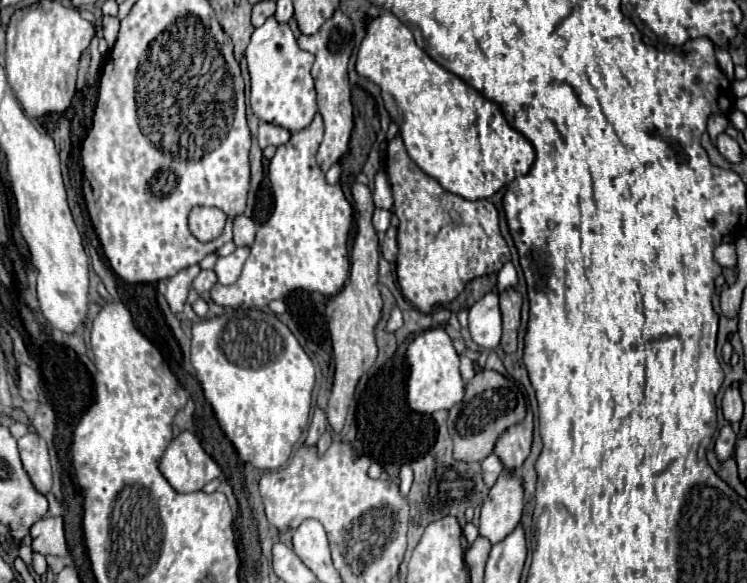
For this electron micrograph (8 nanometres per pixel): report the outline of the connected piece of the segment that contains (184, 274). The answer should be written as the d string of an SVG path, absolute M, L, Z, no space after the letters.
M192 265L192 267L188 267L188 269L182 269L182 271L176 273L174 277L162 279L162 281L158 283L160 293L166 297L170 309L172 309L174 313L180 313L180 311L182 311L182 307L184 307L184 303L186 303L186 297L188 297L188 289L190 289L194 277L198 275L198 271L200 271L200 267L198 267L198 265Z

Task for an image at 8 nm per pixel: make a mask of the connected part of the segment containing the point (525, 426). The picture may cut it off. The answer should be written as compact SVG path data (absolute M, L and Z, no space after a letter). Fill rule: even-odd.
M532 411L526 415L524 421L516 423L516 427L508 427L508 431L500 435L494 447L494 455L498 455L498 459L506 469L518 469L528 457L530 445L532 445Z

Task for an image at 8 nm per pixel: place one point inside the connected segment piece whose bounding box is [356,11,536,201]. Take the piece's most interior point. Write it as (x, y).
(453, 133)

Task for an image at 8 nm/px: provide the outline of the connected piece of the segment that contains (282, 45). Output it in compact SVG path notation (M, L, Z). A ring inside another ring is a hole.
M270 17L262 27L252 33L250 45L246 49L246 61L250 71L250 107L254 115L278 127L288 129L290 133L302 131L312 123L318 107L316 107L316 91L310 75L314 55L302 51L288 23L276 23Z

